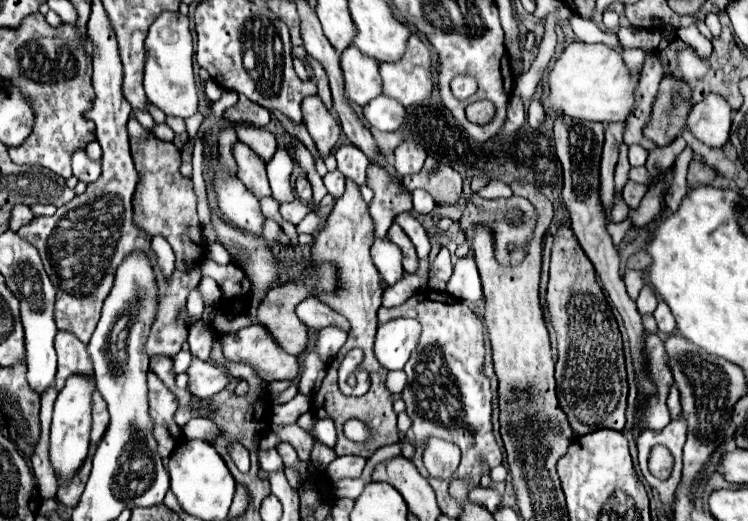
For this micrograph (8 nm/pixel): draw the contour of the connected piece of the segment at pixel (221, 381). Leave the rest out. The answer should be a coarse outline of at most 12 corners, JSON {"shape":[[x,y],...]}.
{"shape":[[192,356],[186,374],[188,390],[198,398],[224,390],[222,366]]}

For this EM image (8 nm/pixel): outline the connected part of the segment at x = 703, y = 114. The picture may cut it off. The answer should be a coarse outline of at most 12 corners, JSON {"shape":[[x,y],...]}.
{"shape":[[710,94],[692,106],[686,130],[710,148],[728,142],[732,110]]}

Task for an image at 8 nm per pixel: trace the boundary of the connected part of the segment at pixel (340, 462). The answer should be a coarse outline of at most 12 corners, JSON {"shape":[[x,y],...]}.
{"shape":[[338,456],[326,468],[332,482],[360,478],[362,456]]}

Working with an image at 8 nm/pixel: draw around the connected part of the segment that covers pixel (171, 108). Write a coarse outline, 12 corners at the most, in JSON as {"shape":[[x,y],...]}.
{"shape":[[162,12],[146,38],[144,90],[166,116],[198,110],[188,18]]}

